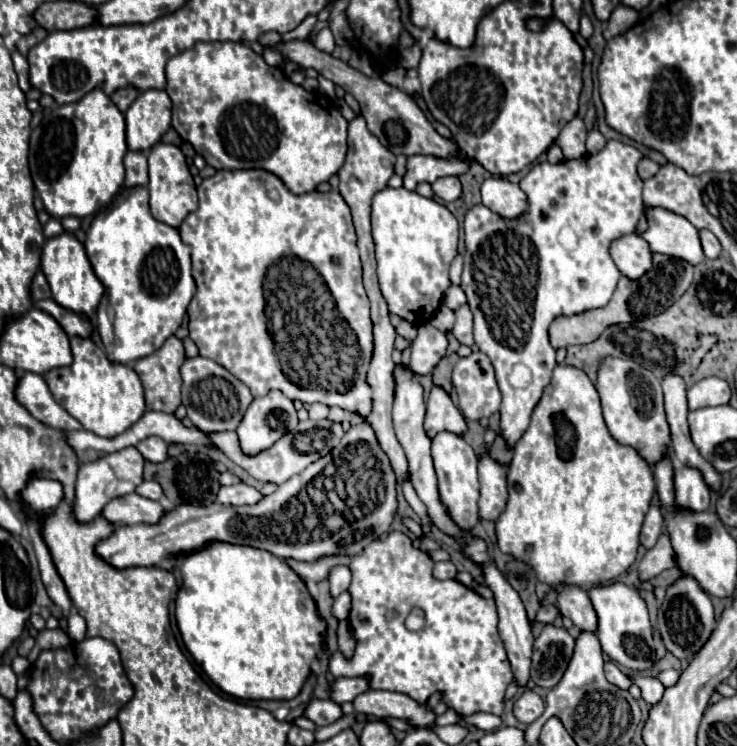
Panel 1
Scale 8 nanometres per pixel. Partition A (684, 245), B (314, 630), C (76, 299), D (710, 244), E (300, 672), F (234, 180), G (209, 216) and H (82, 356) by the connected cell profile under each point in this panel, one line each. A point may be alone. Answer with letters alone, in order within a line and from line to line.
A
B E
C
D
F G
H

